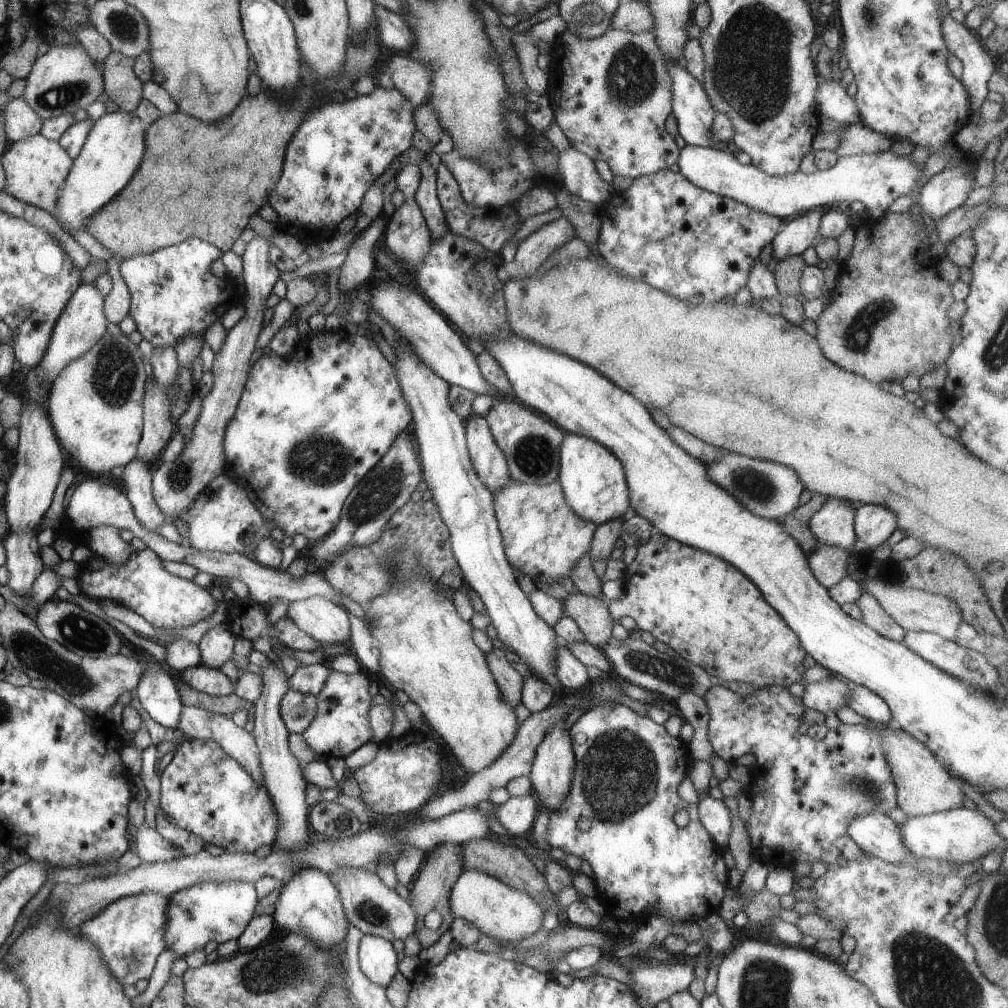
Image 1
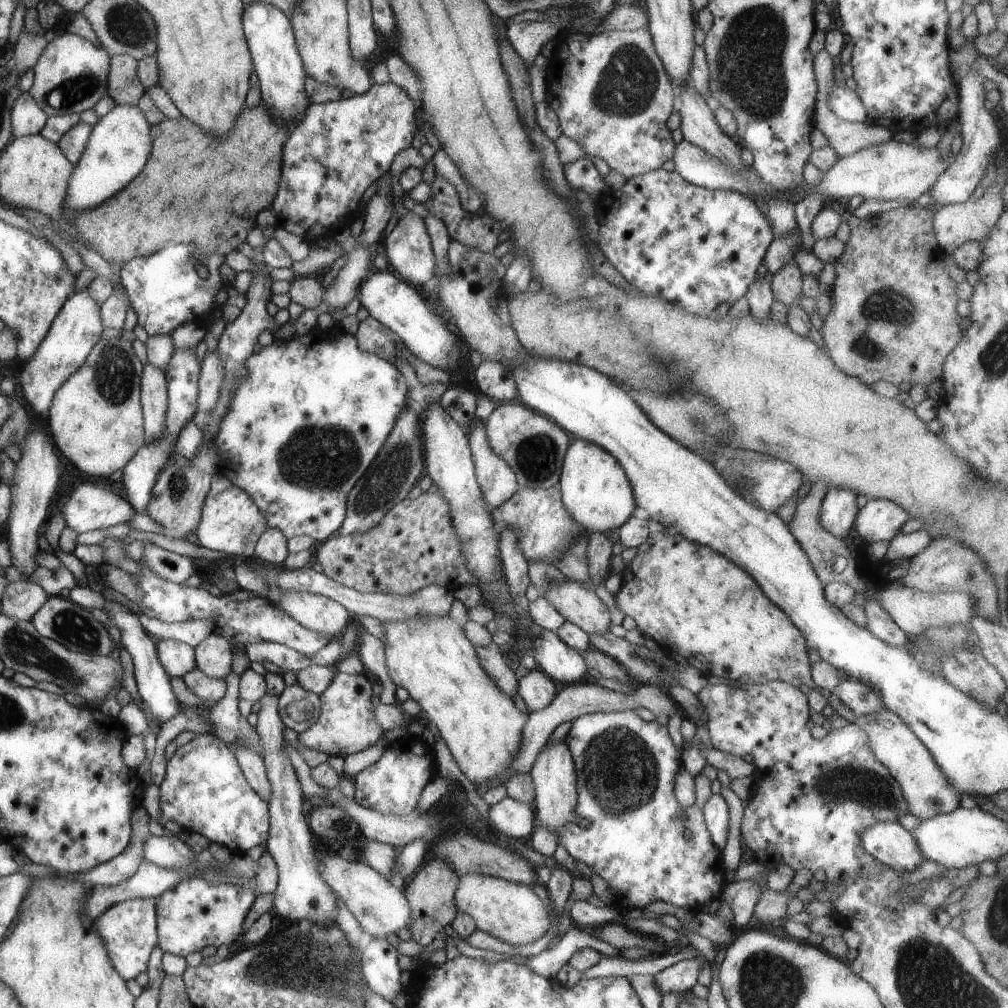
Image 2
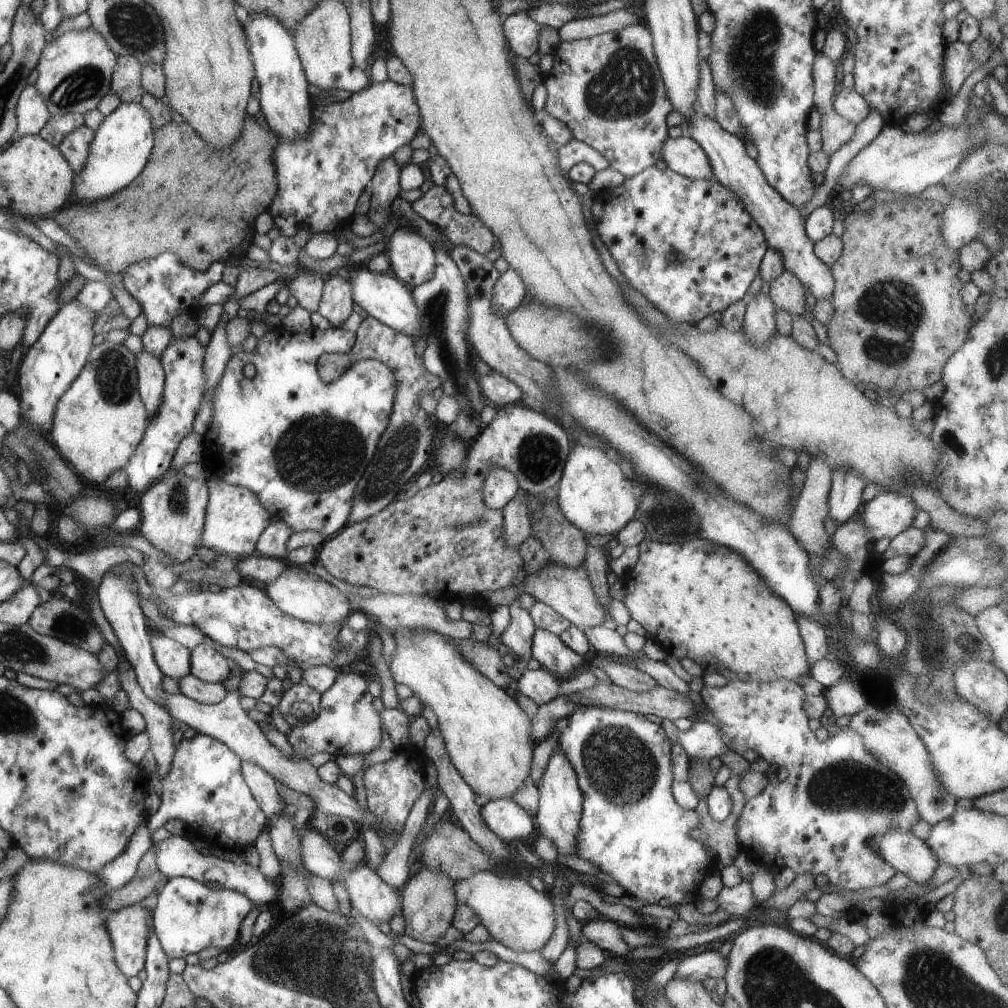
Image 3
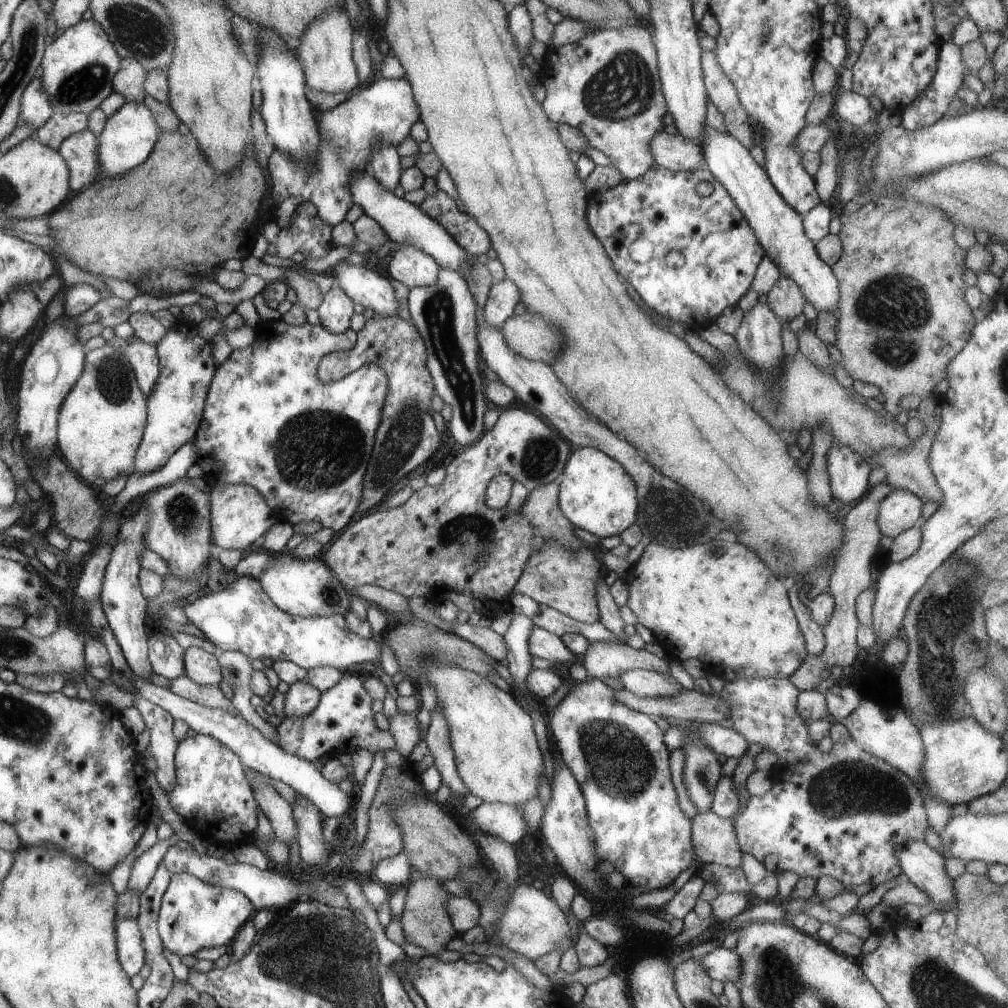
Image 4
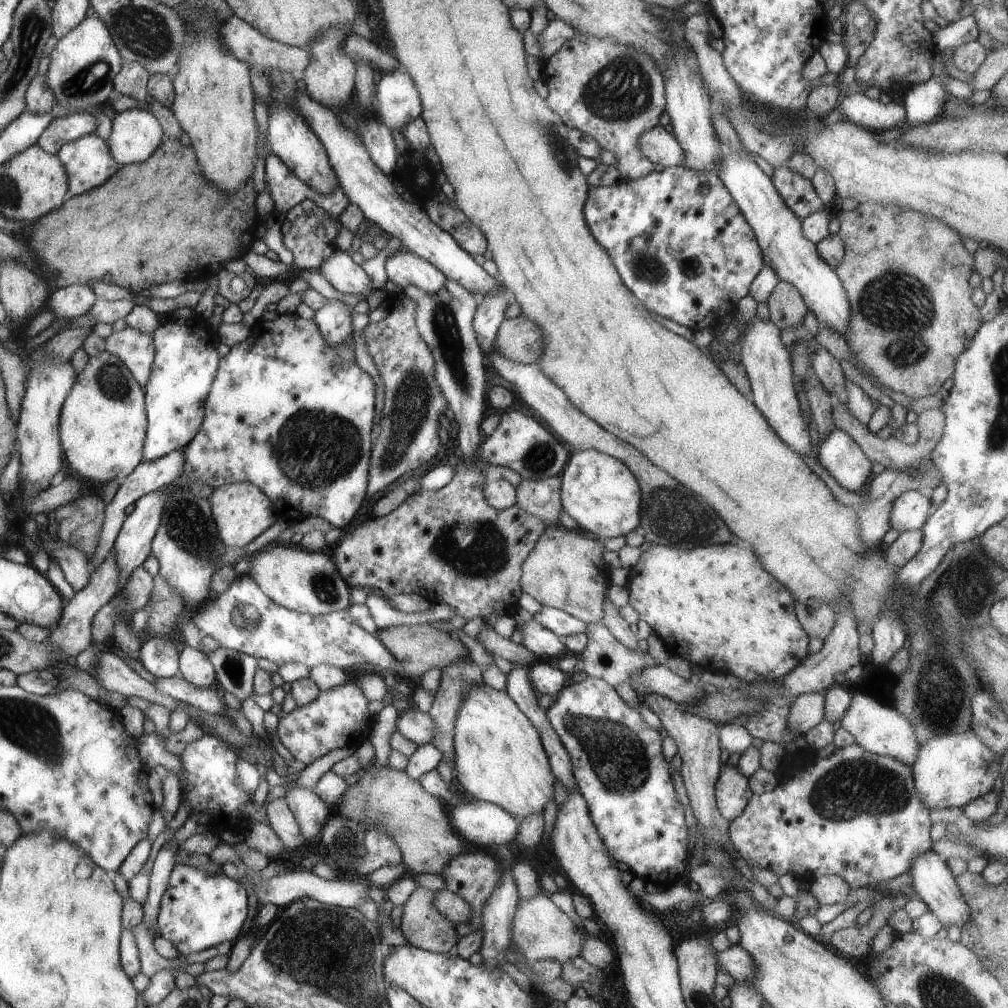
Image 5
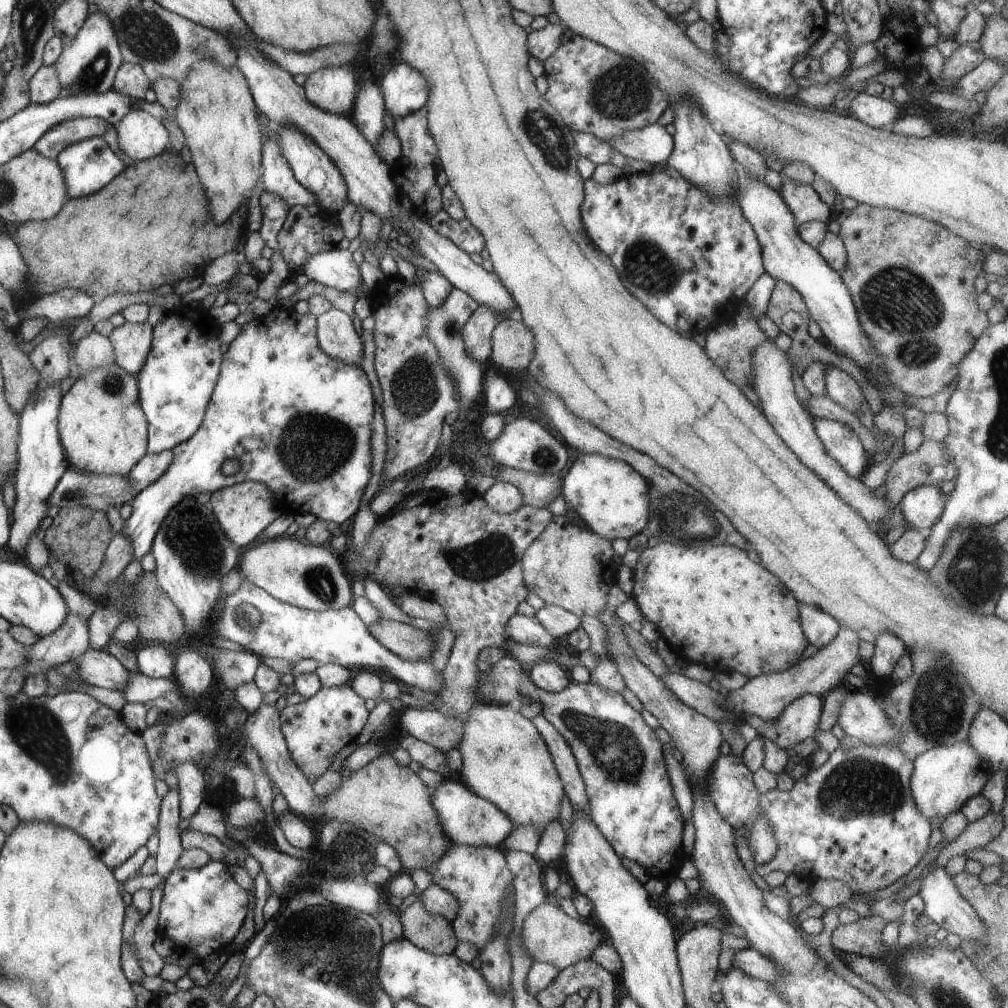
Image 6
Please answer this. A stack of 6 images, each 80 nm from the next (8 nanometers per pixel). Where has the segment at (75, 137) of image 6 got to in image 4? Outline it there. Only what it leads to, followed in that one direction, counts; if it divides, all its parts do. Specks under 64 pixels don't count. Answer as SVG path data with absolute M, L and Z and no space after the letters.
M54 112L52 118L36 130L35 137L42 144L58 150L66 138L86 129L88 129L88 114L70 113L63 115Z

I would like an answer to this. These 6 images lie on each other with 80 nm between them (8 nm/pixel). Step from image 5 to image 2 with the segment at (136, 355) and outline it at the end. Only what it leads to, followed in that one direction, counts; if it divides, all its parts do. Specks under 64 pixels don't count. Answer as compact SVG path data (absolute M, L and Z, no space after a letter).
M150 362L145 364L145 372L141 376L141 405L145 417L145 442L152 442L163 433L167 411L167 380L165 372Z

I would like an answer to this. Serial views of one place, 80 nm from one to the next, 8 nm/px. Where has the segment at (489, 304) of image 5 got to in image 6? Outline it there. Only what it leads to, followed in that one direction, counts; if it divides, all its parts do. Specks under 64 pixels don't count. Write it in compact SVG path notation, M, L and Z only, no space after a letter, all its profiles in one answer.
M480 305L463 328L463 343L466 352L481 363L491 355L491 334L498 324L494 311Z

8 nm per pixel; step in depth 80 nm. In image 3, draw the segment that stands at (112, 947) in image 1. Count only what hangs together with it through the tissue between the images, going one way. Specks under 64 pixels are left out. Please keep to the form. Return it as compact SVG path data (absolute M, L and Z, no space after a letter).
M141 903L106 913L115 960L126 976L136 976L145 968L153 916Z

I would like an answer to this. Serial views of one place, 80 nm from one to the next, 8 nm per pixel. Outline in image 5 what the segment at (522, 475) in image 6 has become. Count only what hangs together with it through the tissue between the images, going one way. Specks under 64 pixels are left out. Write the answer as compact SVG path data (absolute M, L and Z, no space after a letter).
M560 475L542 480L522 479L517 487L516 506L531 515L541 516L547 526L560 525L559 512L563 509L560 491Z

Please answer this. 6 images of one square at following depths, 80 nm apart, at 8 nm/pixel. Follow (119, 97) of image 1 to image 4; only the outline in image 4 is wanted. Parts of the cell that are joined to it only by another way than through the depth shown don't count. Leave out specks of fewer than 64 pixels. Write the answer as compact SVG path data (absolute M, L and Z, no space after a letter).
M121 59L120 70L112 78L113 92L118 92L128 102L142 103L147 97L145 80L147 70L136 59Z

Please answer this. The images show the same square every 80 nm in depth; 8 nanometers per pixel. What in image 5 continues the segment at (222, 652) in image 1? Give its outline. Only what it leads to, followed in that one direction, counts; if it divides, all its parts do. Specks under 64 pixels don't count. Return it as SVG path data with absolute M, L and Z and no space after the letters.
M187 646L179 653L179 675L200 689L216 686L217 673L212 661L192 647Z

